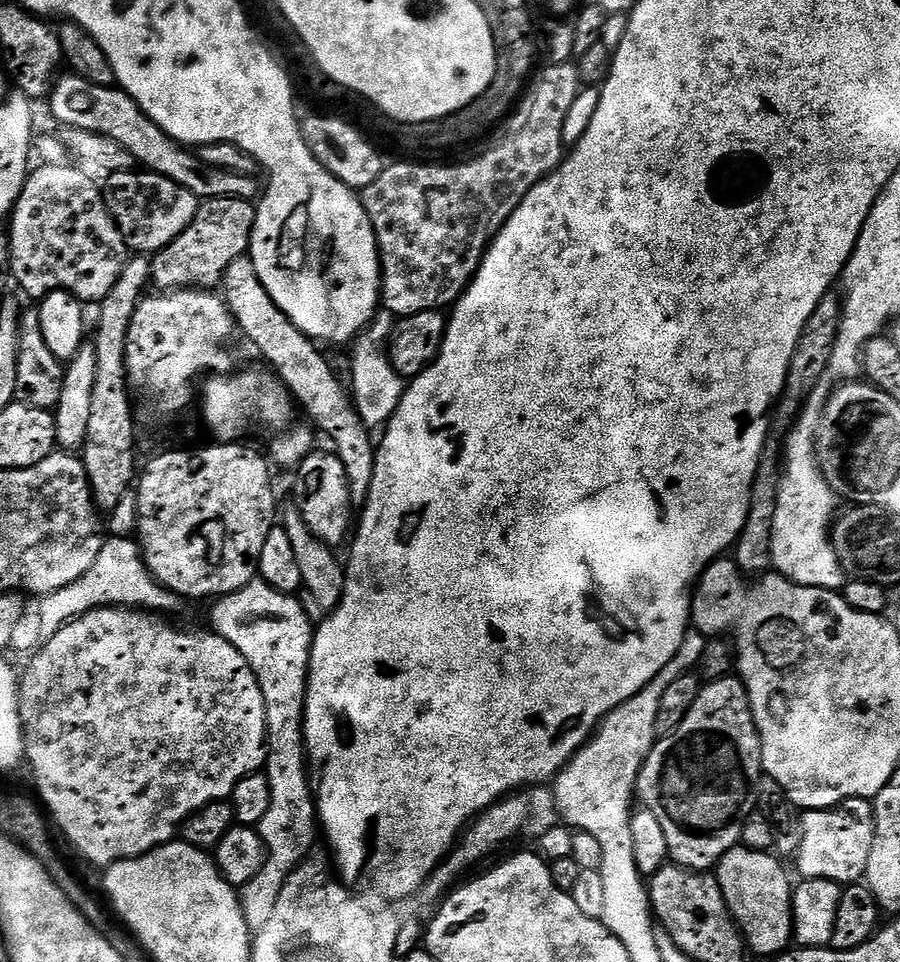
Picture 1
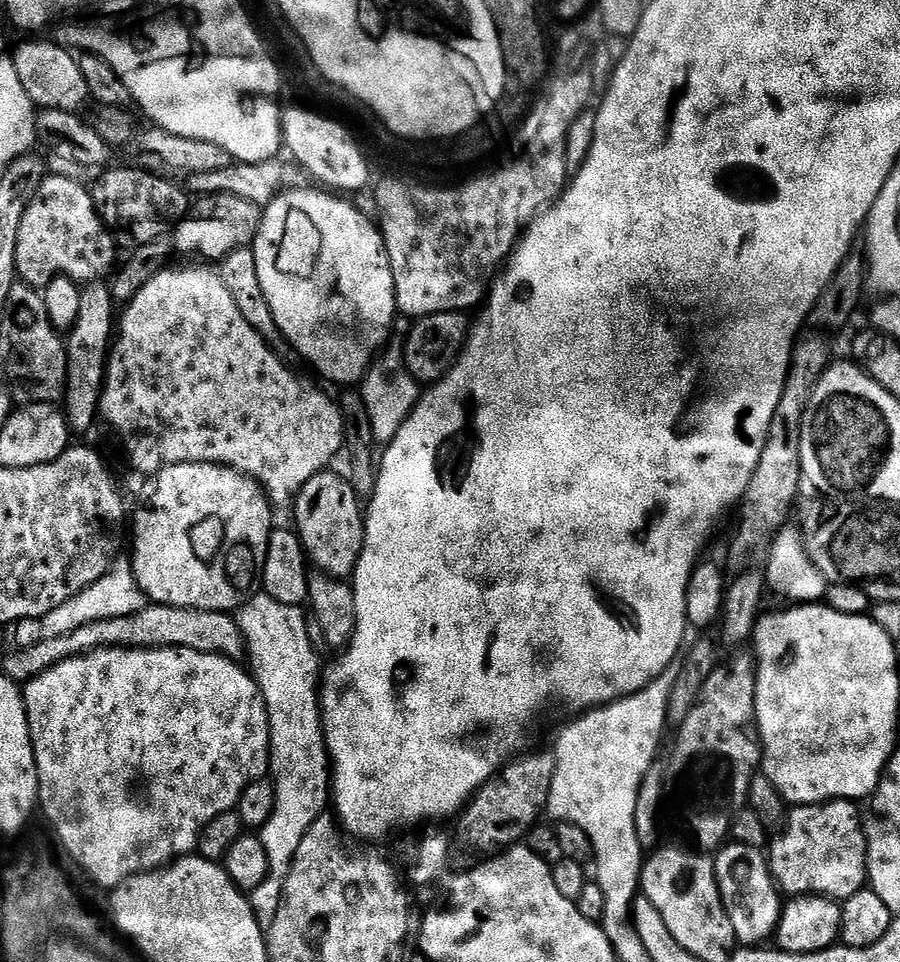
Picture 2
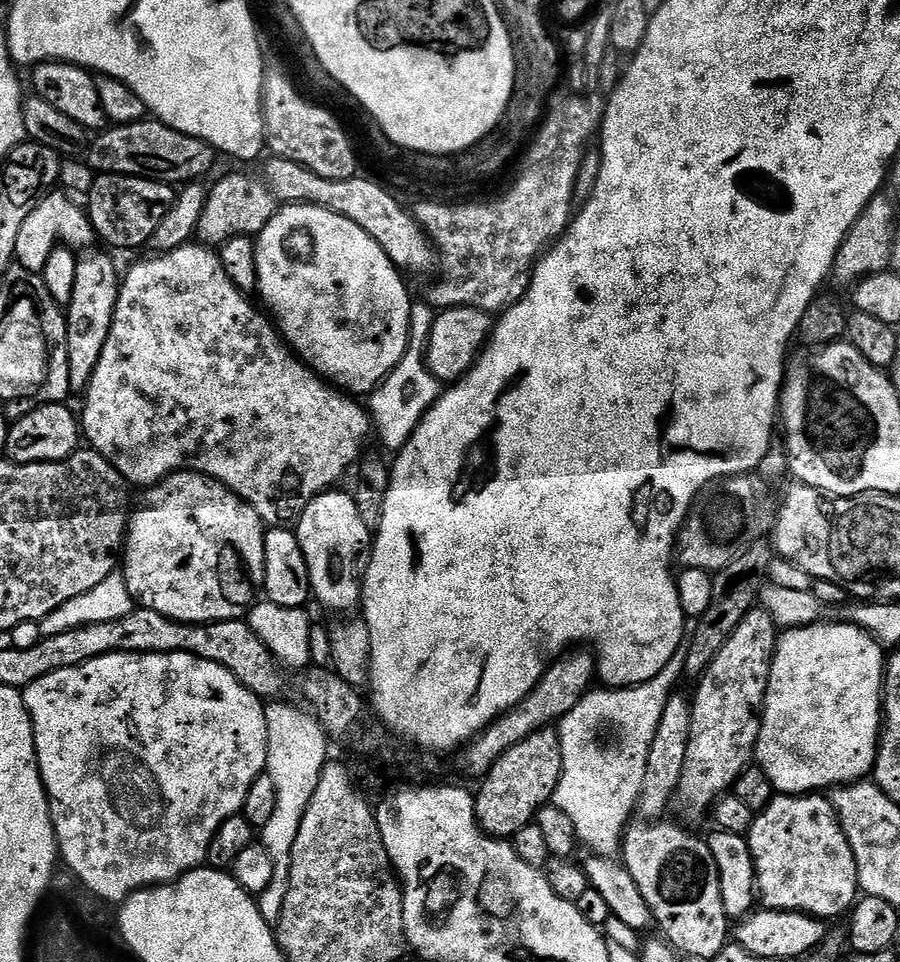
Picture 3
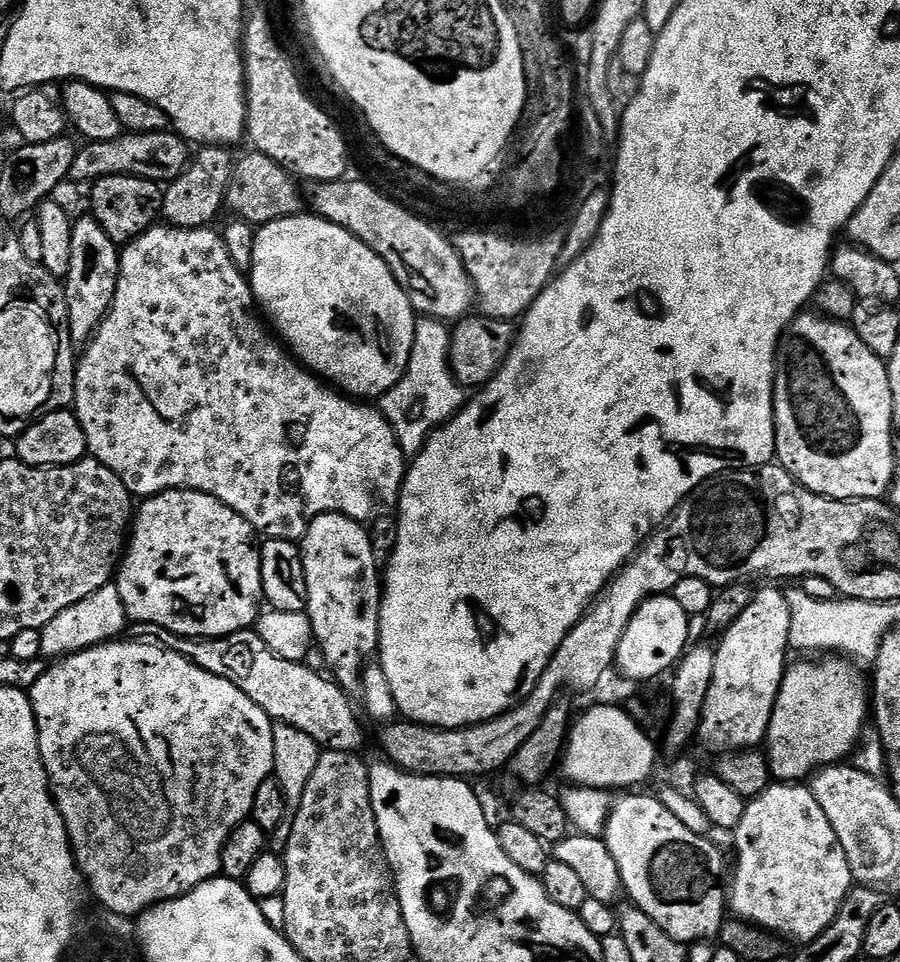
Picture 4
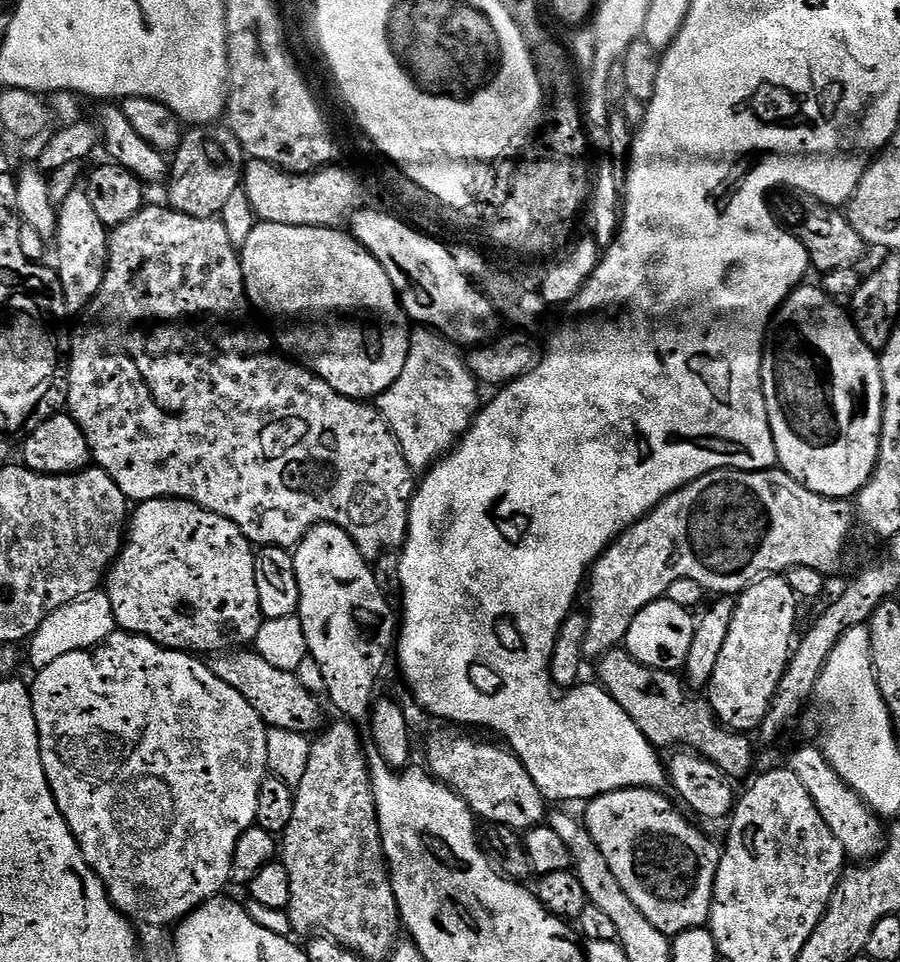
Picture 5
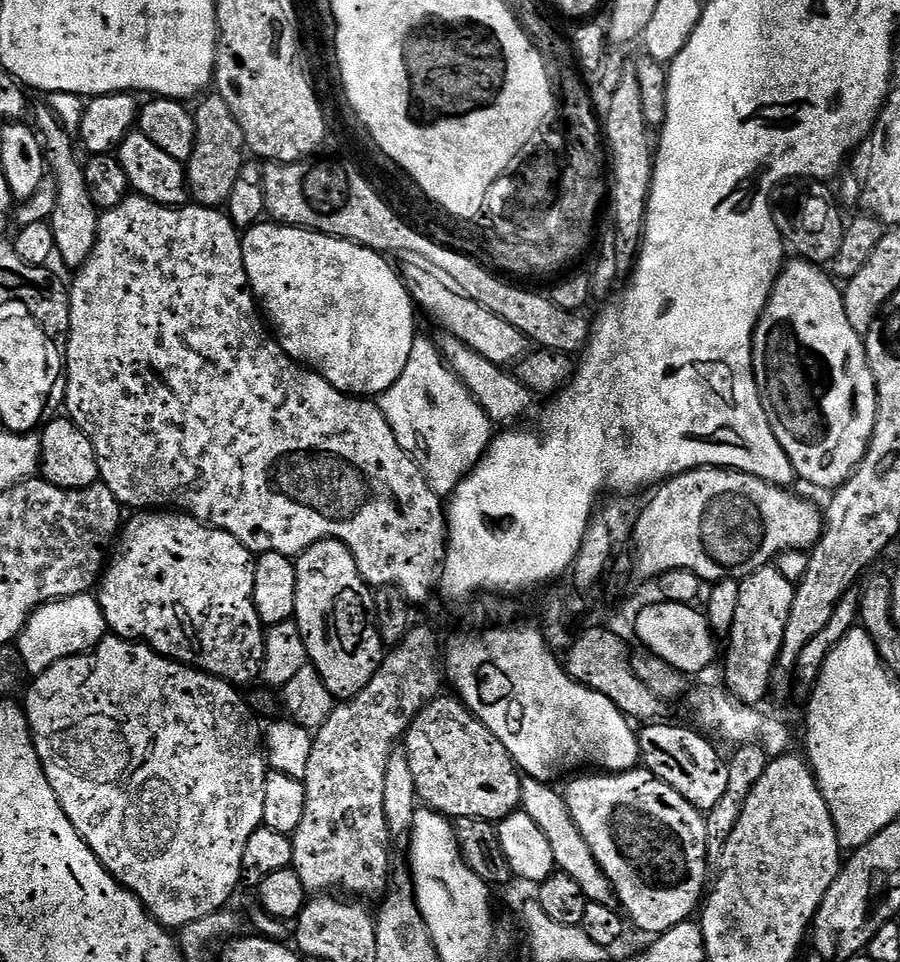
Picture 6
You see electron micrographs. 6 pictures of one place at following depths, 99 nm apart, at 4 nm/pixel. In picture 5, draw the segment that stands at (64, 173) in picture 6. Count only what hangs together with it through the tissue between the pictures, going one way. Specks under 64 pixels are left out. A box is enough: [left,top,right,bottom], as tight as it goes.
[54,190,110,314]

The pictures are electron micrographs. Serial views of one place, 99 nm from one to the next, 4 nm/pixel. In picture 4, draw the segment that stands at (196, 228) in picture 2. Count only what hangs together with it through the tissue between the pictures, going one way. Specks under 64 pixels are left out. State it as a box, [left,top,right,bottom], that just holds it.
[226,150,302,226]

